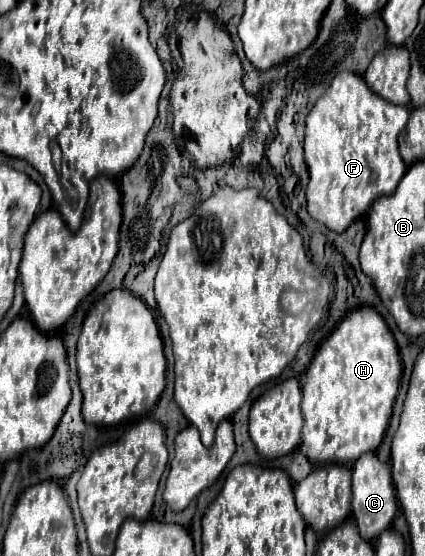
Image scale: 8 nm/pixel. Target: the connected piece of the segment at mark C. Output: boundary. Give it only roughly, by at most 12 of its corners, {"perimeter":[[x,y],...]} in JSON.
{"perimeter":[[375,452],[353,468],[353,516],[365,540],[397,512],[389,464]]}

